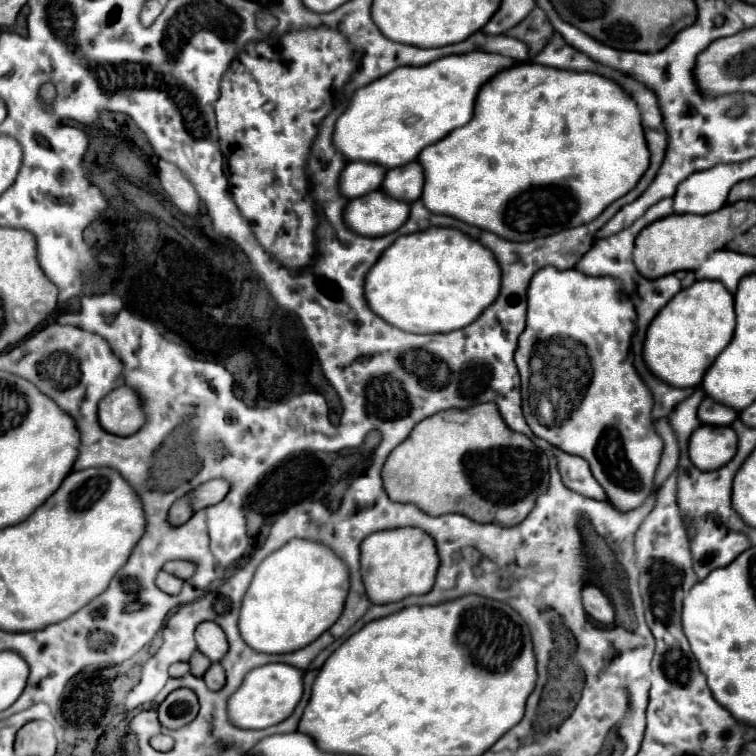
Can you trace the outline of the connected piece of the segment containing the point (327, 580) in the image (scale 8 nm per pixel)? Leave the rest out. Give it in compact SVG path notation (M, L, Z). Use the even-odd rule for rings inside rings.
M293 538L267 556L243 598L239 630L257 652L283 654L299 650L329 630L343 612L349 592L349 568L323 542Z

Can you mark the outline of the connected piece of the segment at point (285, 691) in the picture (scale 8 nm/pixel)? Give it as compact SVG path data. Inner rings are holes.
M283 662L259 666L245 676L237 694L229 698L229 718L239 728L249 728L249 730L269 728L289 718L295 706L299 704L301 696L303 696L303 670Z

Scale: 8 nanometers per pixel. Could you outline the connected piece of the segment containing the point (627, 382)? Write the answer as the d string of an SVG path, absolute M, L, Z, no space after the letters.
M547 266L541 268L529 284L527 326L515 352L521 374L523 414L533 434L569 454L583 456L605 490L609 504L619 512L631 512L643 506L651 496L655 470L663 452L663 440L655 432L655 422L651 418L653 396L633 362L627 362L635 320L635 306L625 292L617 288L617 280Z

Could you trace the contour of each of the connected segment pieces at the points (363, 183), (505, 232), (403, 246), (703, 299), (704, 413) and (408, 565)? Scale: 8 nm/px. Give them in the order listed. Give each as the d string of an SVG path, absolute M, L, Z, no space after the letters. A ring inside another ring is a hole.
M347 164L341 172L341 194L345 198L359 198L367 192L379 190L385 178L385 168L373 168L373 164Z
M517 64L495 78L491 78L479 92L477 104L475 104L475 116L469 124L453 130L443 140L435 142L433 146L427 146L419 154L419 164L425 170L425 188L423 188L423 204L435 212L435 214L447 214L455 216L467 224L475 224L483 230L489 230L505 240L533 240L539 236L549 236L559 232L561 228L575 228L581 224L587 224L589 220L595 220L611 202L625 196L629 190L637 186L645 170L649 168L649 148L645 144L645 132L641 124L641 112L637 108L637 102L627 96L627 92L615 82L605 80L605 76L597 76L595 72L561 72L557 68L545 68L541 64Z
M429 228L395 240L365 278L369 308L385 322L413 334L465 328L497 300L501 266L495 254L457 228Z
M697 280L693 286L675 294L669 300L669 304L653 318L653 322L647 330L645 344L643 344L643 358L649 366L649 370L663 382L667 382L675 388L695 388L701 384L707 368L715 362L715 358L721 354L721 350L731 342L735 324L737 322L735 322L733 294L717 280Z
M705 398L699 406L699 420L703 424L715 424L715 426L729 426L739 414L735 414L731 408L725 408L723 404L717 404L709 398Z
M391 528L375 532L361 544L361 574L367 596L373 604L397 602L405 596L427 594L435 584L439 556L435 540L421 528Z

